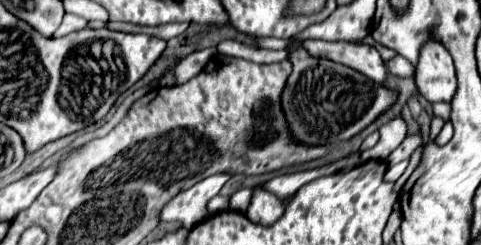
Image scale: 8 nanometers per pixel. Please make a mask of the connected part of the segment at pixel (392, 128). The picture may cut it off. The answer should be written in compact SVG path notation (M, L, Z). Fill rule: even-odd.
M402 116L392 118L390 122L386 122L384 126L380 126L380 140L374 148L366 150L360 154L362 160L384 160L394 148L398 148L398 144L404 140L406 136L406 122Z

